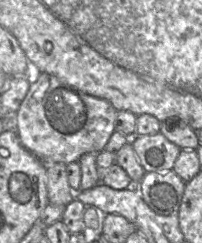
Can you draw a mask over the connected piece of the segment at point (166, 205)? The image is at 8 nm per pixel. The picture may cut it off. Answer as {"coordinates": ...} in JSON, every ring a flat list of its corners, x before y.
{"coordinates":[[173,171,145,173,137,185,146,205,157,215,178,213,185,182]]}

